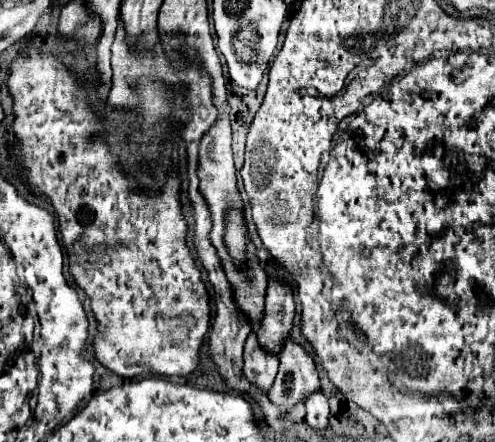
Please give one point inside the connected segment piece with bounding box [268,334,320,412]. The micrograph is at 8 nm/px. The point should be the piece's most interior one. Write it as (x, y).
(297, 378)

